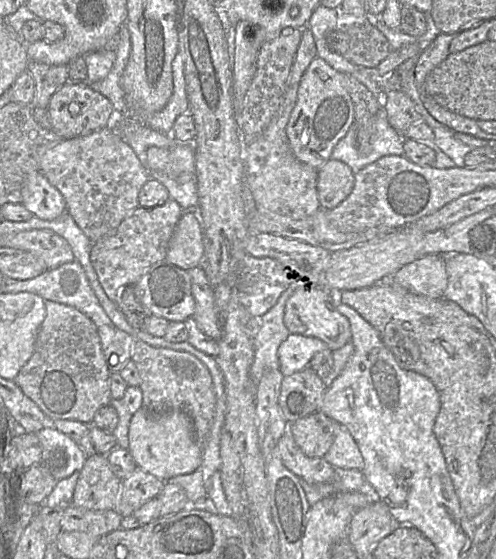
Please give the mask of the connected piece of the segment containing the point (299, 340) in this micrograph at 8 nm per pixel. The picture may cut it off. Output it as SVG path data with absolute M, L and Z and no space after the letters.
M290 333L277 350L278 370L283 376L299 372L309 366L317 352L324 352L331 365L331 351L326 343L317 338Z

